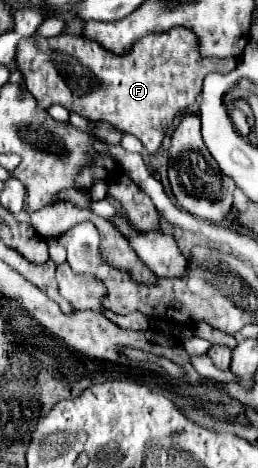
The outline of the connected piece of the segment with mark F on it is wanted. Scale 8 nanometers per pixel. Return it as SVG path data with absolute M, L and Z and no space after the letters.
M184 27L144 35L124 55L114 55L84 35L62 33L50 39L34 35L20 39L16 63L26 89L40 107L48 109L56 103L90 123L108 123L122 133L138 137L148 153L158 151L174 117L196 101L206 73L230 73L236 67L236 59L204 59L198 51L196 35Z

